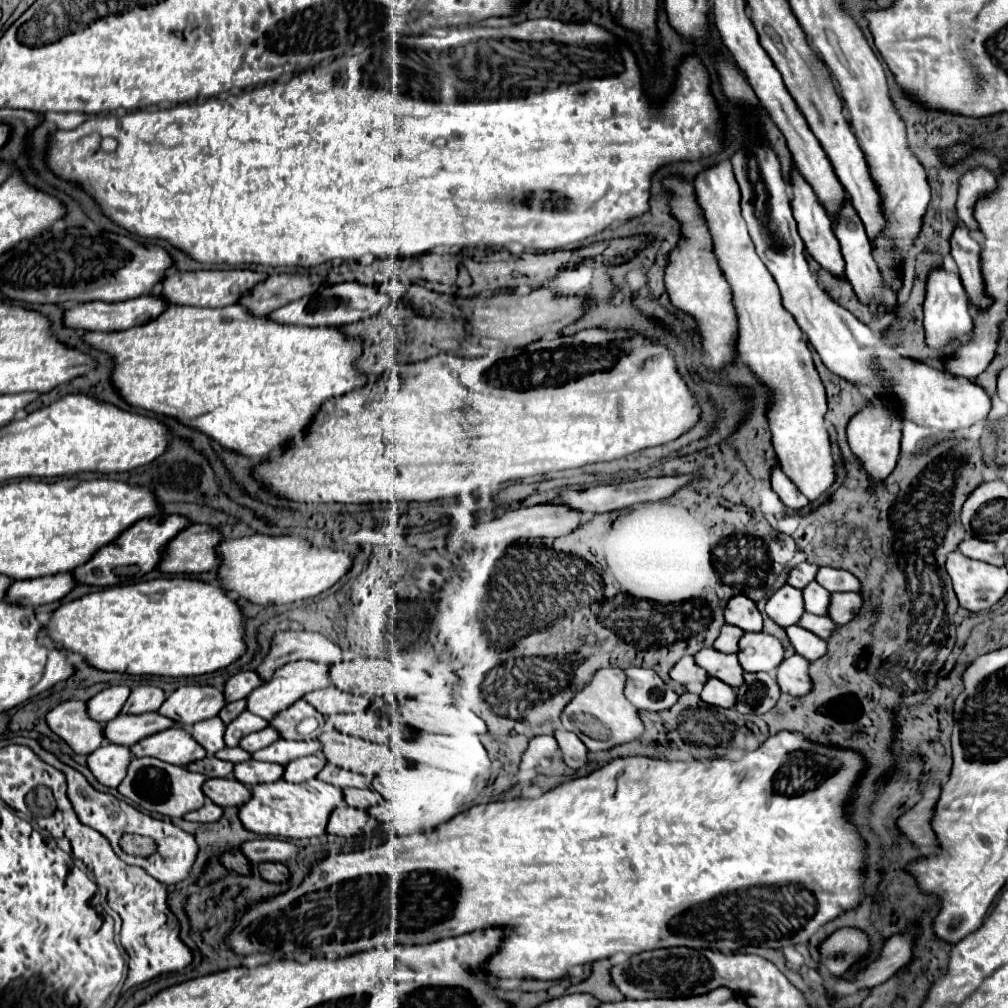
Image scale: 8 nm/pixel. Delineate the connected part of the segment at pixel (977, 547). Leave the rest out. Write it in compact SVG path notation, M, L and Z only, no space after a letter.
M968 539L968 541L962 541L958 545L958 549L970 557L970 559L976 559L976 561L984 561L984 563L990 563L990 565L1004 565L1004 557L996 551L996 545L990 543L990 541L980 541L980 539Z

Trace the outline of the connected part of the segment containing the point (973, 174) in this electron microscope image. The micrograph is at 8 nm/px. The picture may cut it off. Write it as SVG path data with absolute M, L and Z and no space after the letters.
M972 167L960 177L960 187L958 187L958 199L956 199L956 213L960 221L972 231L978 231L978 223L972 217L974 203L978 201L978 195L988 193L996 189L996 177L990 173L986 167Z

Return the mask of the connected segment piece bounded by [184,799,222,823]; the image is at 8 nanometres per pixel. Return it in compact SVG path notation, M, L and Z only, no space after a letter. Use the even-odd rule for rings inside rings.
M208 799L208 803L204 803L204 807L184 815L186 821L198 821L198 823L212 823L212 821L218 821L220 817L222 817L222 809L216 803L212 803L210 799Z

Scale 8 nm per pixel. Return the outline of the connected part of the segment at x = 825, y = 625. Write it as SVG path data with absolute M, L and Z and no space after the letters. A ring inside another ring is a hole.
M804 613L804 615L800 617L800 623L798 623L798 625L804 627L806 631L812 631L814 635L820 635L822 639L828 639L828 637L832 635L834 627L836 627L828 617L822 617L822 615L808 615L808 613Z

